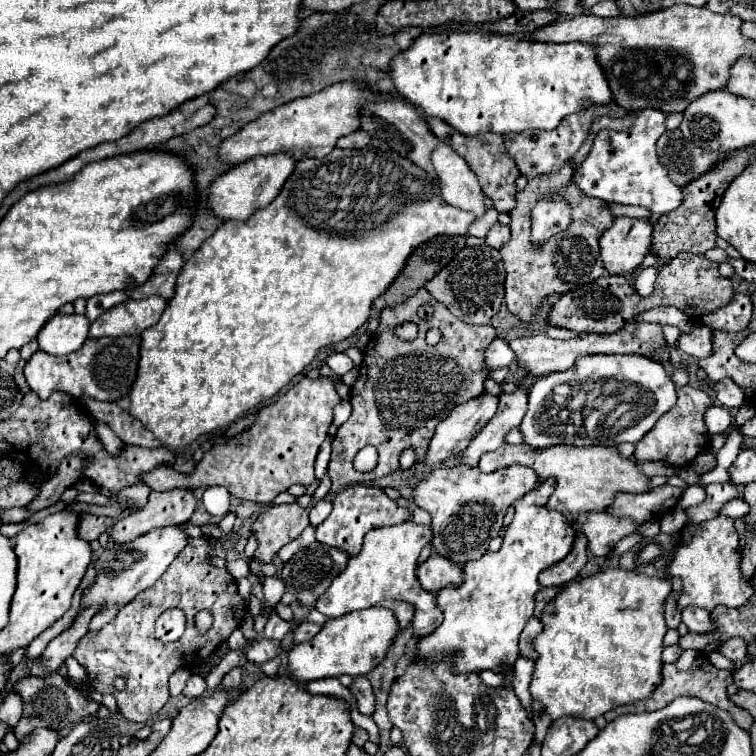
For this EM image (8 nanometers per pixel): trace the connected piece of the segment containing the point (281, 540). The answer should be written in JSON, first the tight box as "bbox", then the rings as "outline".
{"bbox":[252,505,308,563],"outline":[[[270,505],[252,523],[252,533],[258,539],[254,559],[260,563],[272,563],[280,547],[296,539],[308,527],[308,511],[294,505]]]}

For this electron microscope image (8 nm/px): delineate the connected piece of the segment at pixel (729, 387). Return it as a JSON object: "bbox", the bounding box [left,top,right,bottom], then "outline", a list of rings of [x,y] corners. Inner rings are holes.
{"bbox":[712,377,744,407],"outline":[[[726,377],[726,381],[718,381],[718,383],[714,383],[712,385],[712,389],[714,389],[714,393],[716,393],[716,399],[724,405],[724,407],[742,407],[744,405],[744,393],[742,393],[742,389],[738,389],[736,385],[734,385],[734,381],[730,381],[730,377]]]}

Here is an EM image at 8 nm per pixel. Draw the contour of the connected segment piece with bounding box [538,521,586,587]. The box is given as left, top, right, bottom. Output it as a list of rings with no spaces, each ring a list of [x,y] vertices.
[[[574,521],[574,529],[578,531],[578,535],[576,535],[576,541],[574,541],[570,555],[540,573],[538,583],[542,587],[562,587],[564,583],[578,577],[580,569],[586,565],[586,537],[580,533],[576,521]]]

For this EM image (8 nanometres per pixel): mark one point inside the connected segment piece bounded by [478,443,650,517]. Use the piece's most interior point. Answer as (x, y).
(587, 478)

